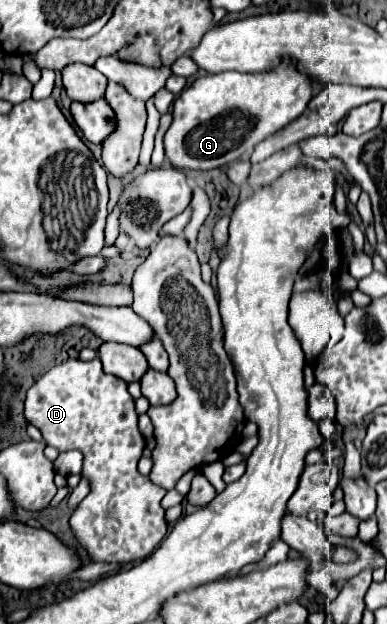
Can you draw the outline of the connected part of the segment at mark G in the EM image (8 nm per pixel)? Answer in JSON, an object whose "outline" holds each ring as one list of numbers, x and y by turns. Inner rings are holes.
{"outline":[[283,58,275,68,267,72,219,72,201,76,191,86,187,86,173,102,173,122,165,132,165,154,175,168,211,170,225,166,233,160,239,160,243,154,249,154,261,140,299,118,305,112,313,94,315,82,301,70,297,70,295,60,291,58]]}

